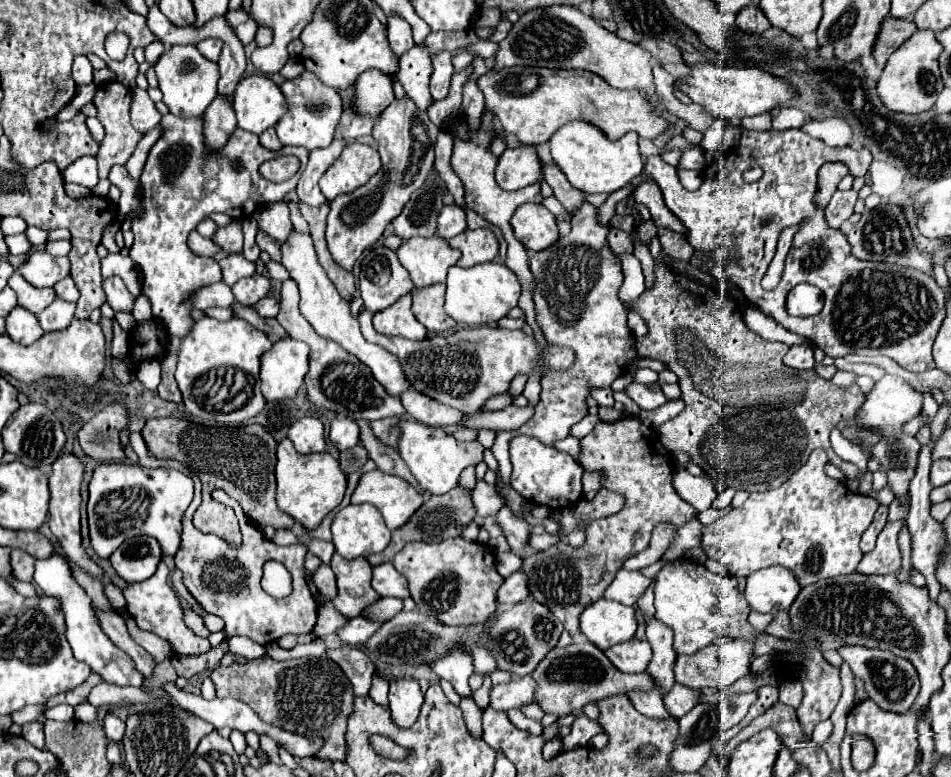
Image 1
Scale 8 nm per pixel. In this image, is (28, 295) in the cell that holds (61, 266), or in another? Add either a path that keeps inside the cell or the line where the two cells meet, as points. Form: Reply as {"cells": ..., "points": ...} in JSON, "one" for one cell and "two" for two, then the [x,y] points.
{"cells":"two","points":[[18,271],[20,271],[20,273],[23,275],[23,278],[25,278],[27,282],[30,282],[33,286],[36,286],[37,288],[54,287]]}

